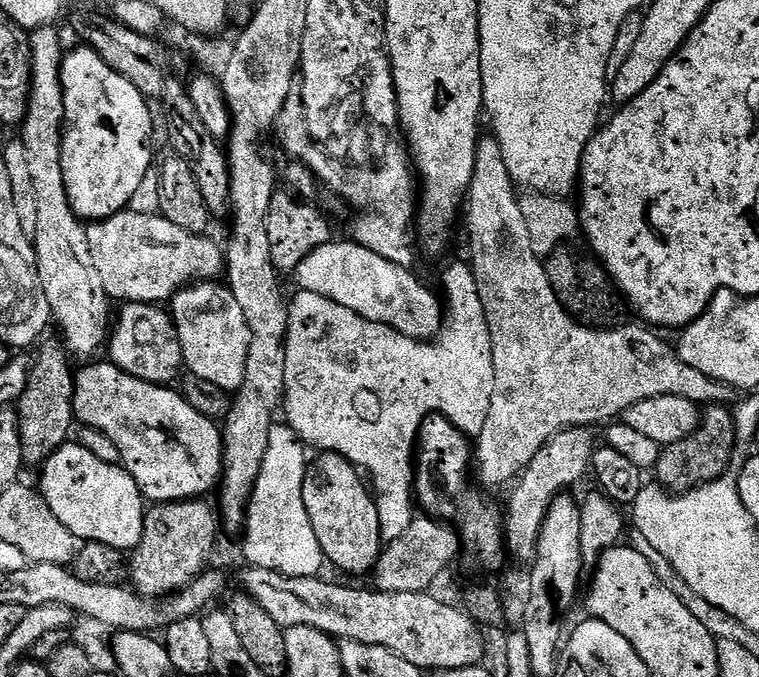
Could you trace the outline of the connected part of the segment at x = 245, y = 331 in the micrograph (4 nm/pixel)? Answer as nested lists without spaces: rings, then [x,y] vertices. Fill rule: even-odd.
[[[196,282],[181,288],[170,301],[170,313],[181,342],[187,371],[198,378],[206,378],[206,382],[214,382],[214,386],[222,386],[222,390],[226,390],[229,394],[235,394],[239,392],[246,378],[250,326],[246,322],[246,314],[242,314],[242,306],[238,306],[238,298],[234,298],[230,287],[221,284]]]

